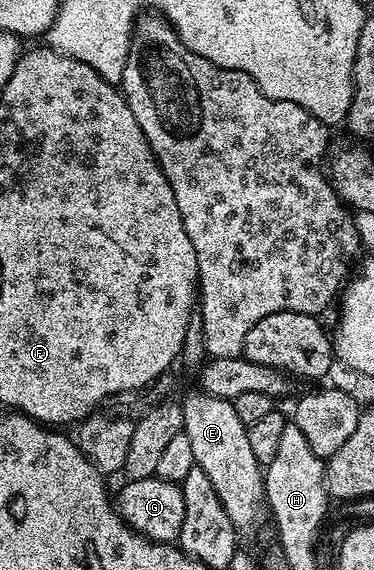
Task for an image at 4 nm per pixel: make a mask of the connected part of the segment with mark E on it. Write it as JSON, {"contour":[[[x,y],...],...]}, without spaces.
{"contour":[[[195,390],[182,400],[184,430],[182,435],[190,438],[196,467],[206,470],[206,476],[218,493],[218,502],[226,506],[226,514],[241,537],[252,536],[259,530],[265,516],[264,473],[254,450],[250,450],[248,425],[238,418],[230,400],[211,396],[206,391]]]}

